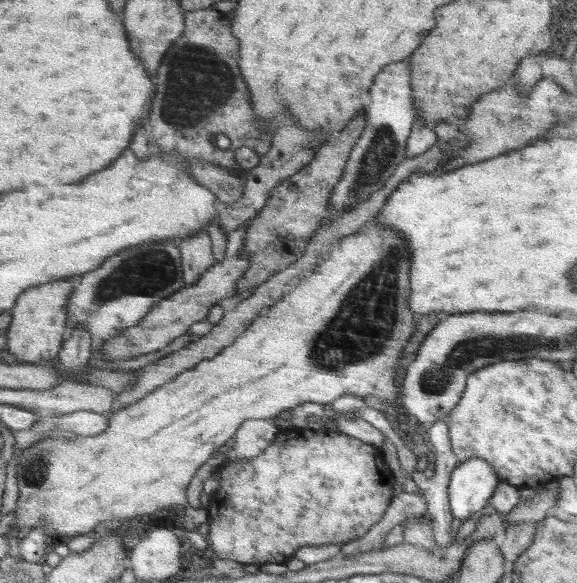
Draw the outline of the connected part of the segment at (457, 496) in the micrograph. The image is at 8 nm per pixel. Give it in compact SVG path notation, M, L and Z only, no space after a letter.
M485 459L462 462L452 472L448 496L453 518L466 520L489 504L500 478Z

